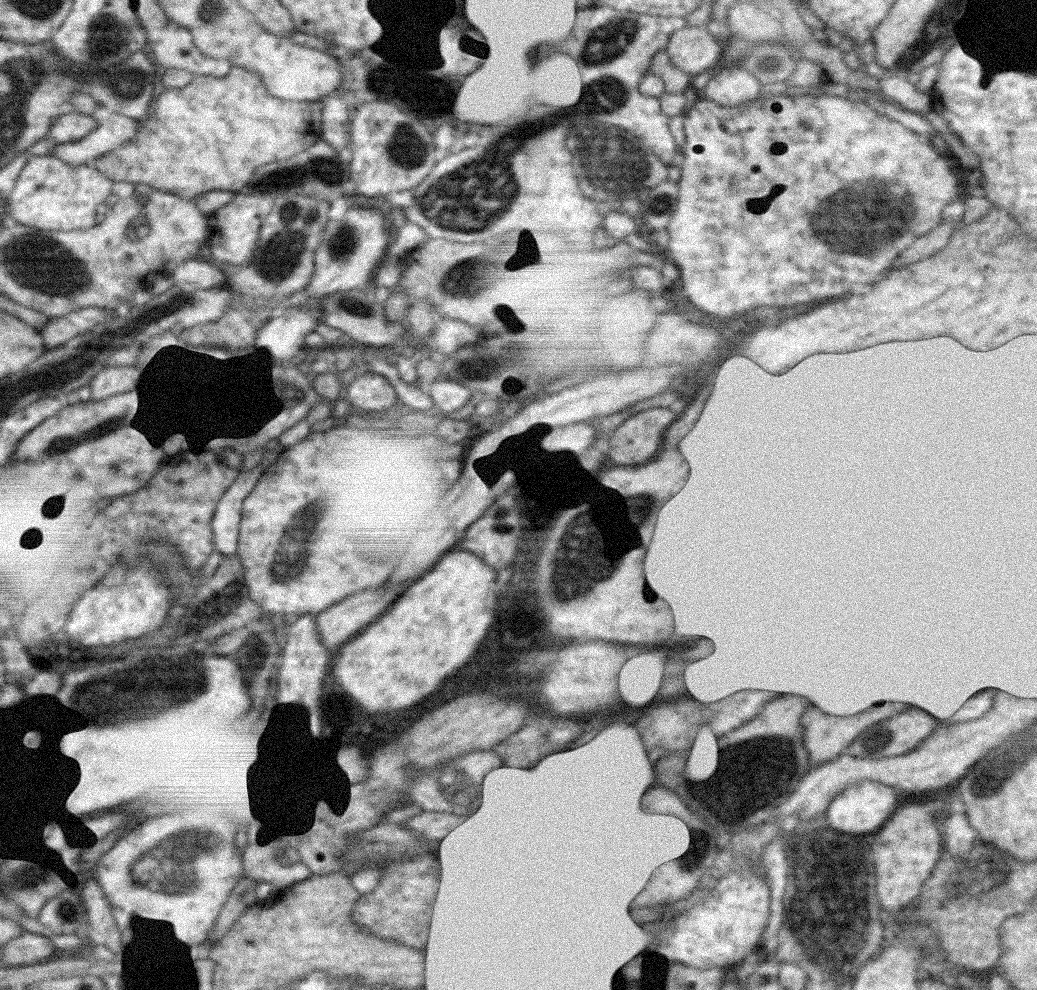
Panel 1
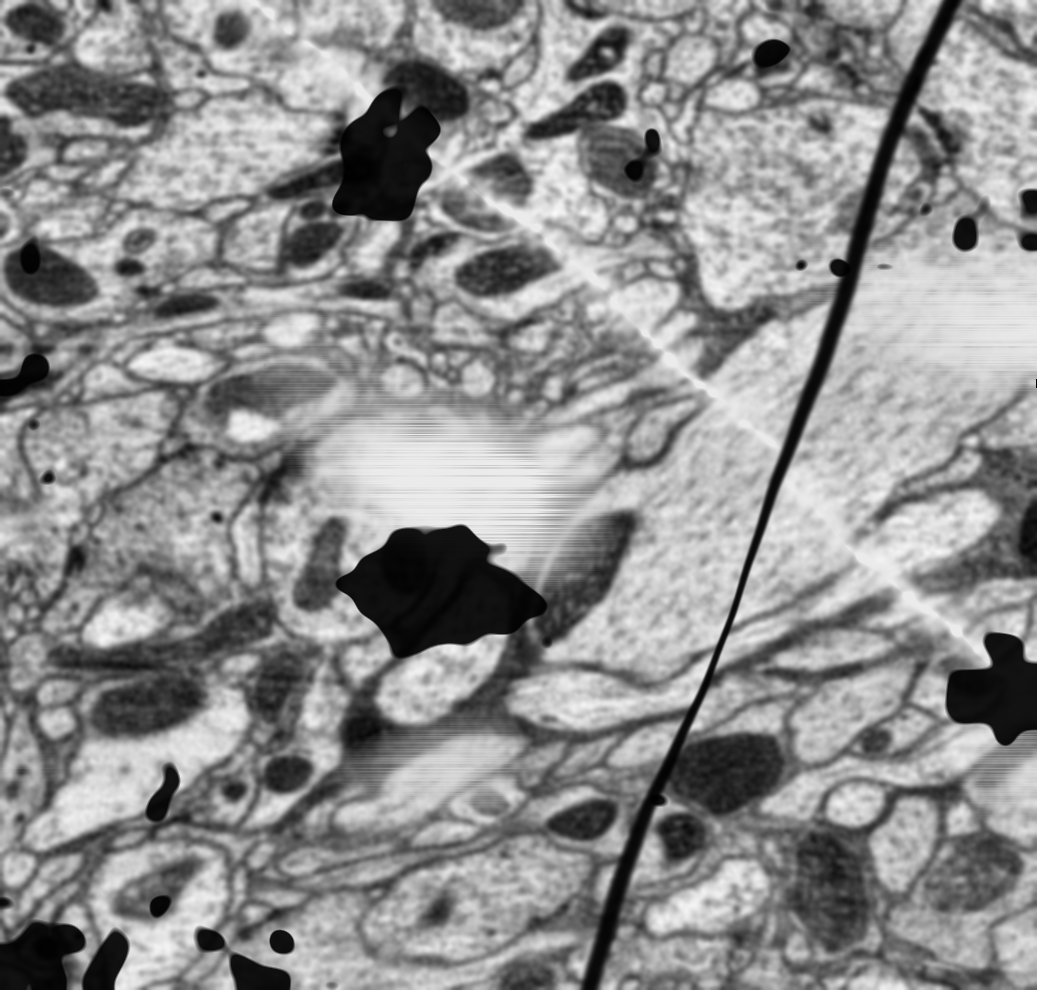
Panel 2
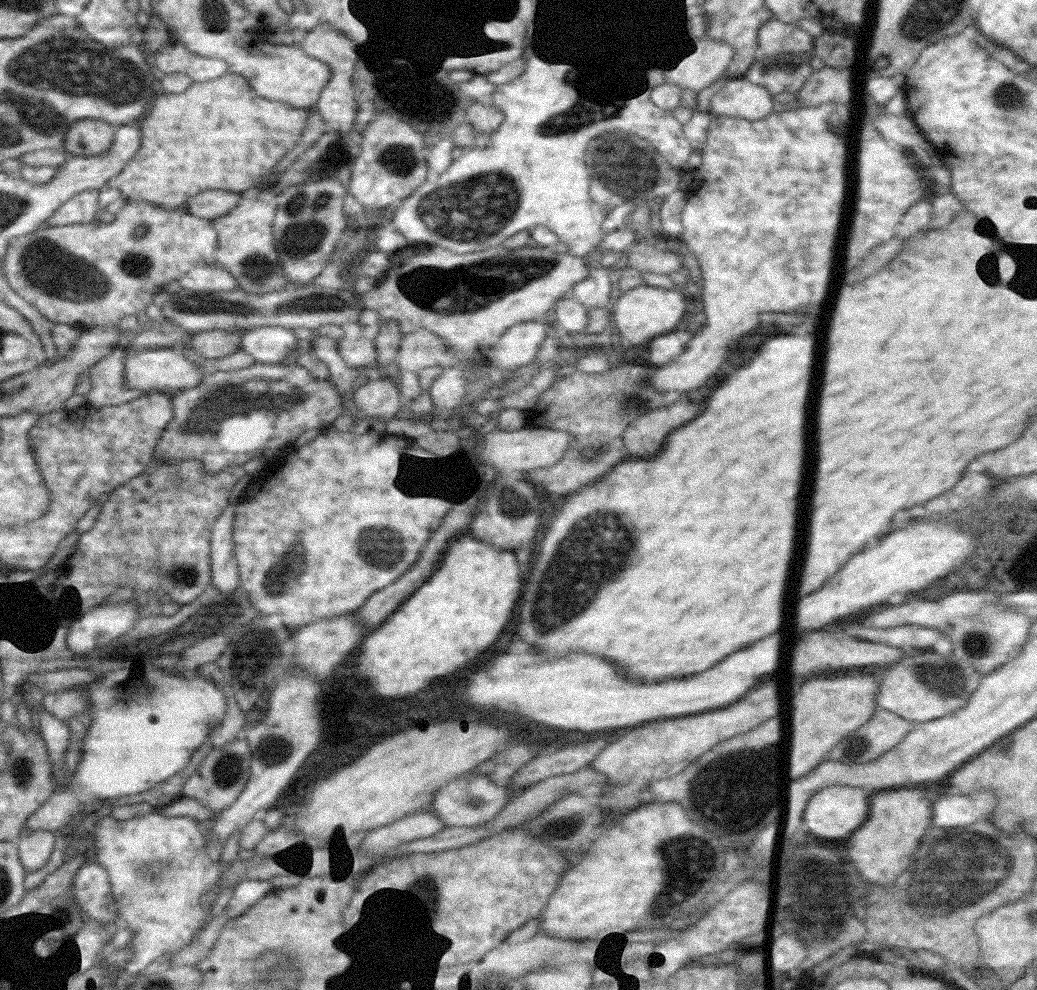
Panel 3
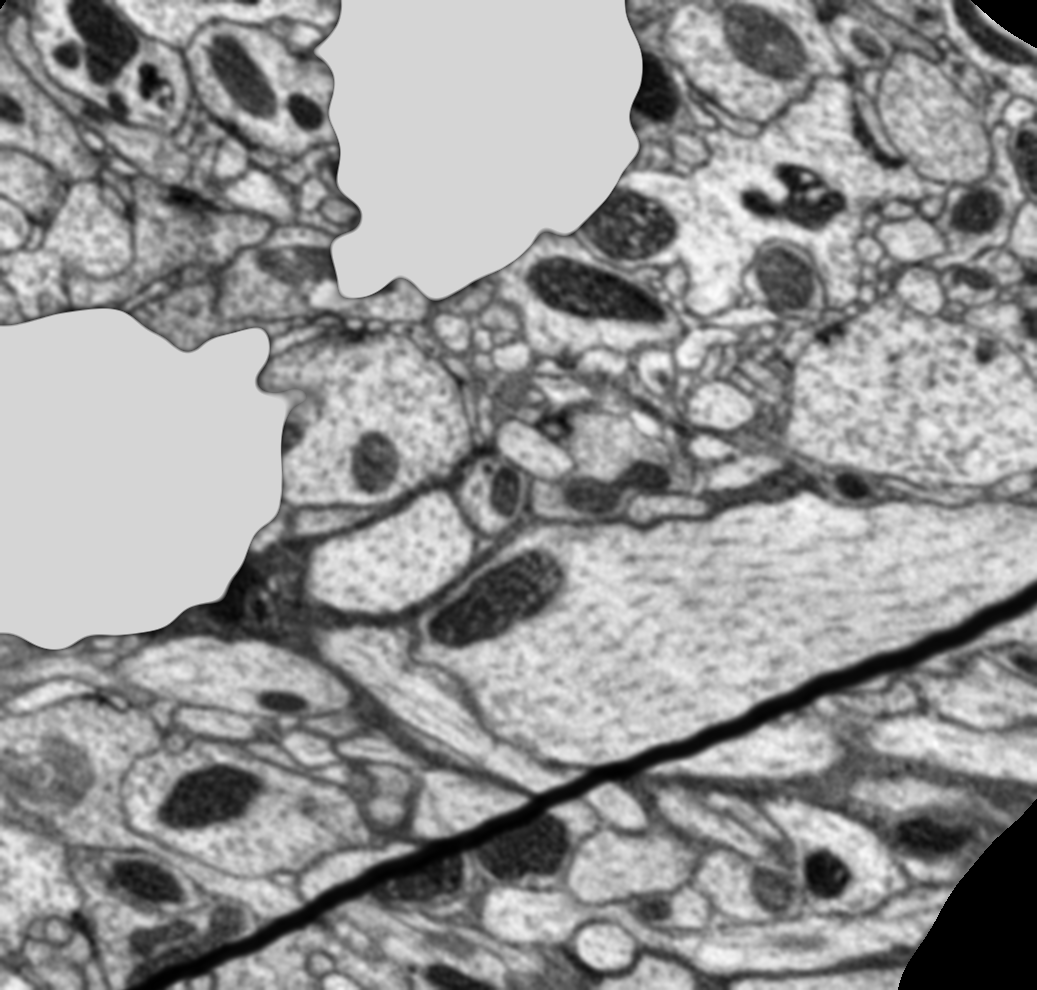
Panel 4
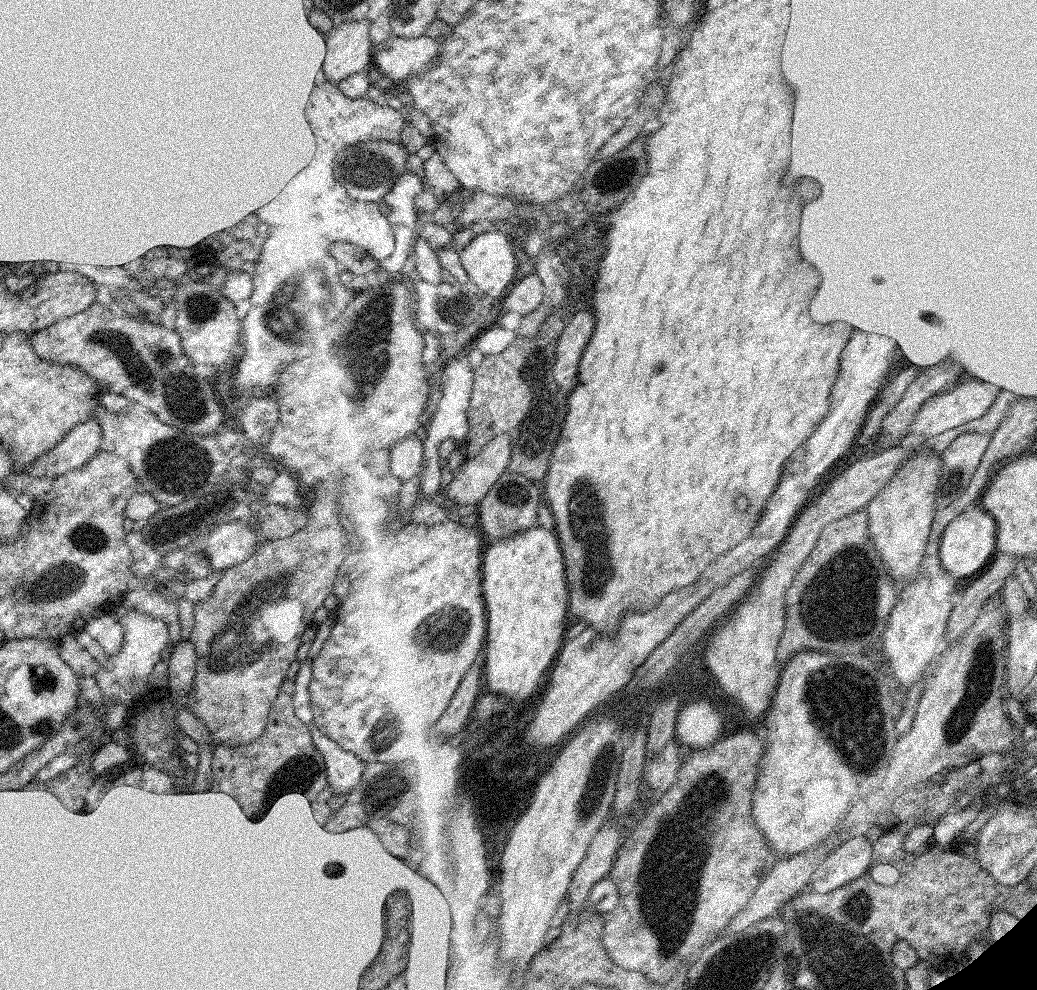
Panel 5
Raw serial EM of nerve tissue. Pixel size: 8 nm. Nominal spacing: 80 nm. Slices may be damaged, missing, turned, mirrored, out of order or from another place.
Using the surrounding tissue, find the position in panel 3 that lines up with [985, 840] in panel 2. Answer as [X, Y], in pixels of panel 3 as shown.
[975, 838]

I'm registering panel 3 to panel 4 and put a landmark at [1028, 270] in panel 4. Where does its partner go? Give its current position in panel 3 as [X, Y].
[817, 32]

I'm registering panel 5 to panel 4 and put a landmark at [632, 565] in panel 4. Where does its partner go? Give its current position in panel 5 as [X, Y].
[611, 404]

